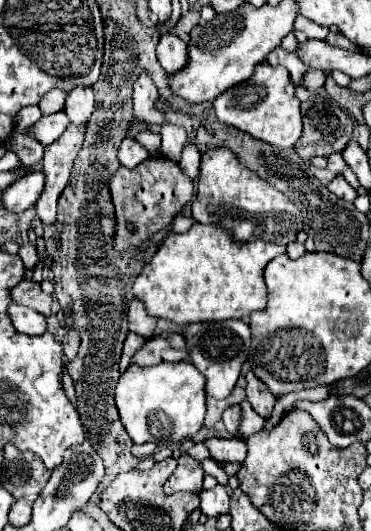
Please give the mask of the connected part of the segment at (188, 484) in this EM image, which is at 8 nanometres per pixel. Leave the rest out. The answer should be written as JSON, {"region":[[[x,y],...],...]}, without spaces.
{"region":[[[182,454],[178,458],[178,468],[164,484],[164,492],[166,494],[174,494],[174,492],[196,492],[198,494],[202,490],[202,478],[204,478],[202,464],[190,458],[188,454]]]}

